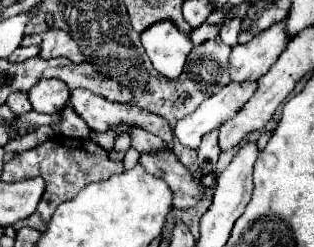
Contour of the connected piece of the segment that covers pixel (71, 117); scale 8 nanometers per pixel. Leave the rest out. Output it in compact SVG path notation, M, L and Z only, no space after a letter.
M67 106L63 110L61 124L53 126L53 132L69 136L69 138L89 138L93 130L89 130L87 122L83 122L83 118L77 118L77 112L71 106Z

